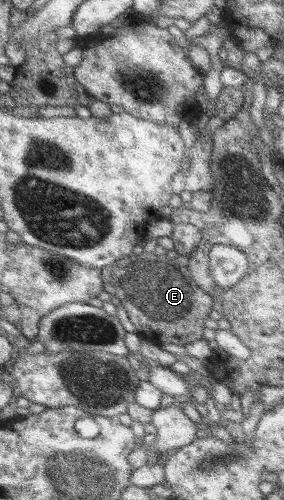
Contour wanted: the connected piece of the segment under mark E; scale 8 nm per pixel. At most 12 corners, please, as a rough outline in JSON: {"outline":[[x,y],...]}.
{"outline":[[154,252],[102,271],[139,334],[203,338],[210,295]]}

